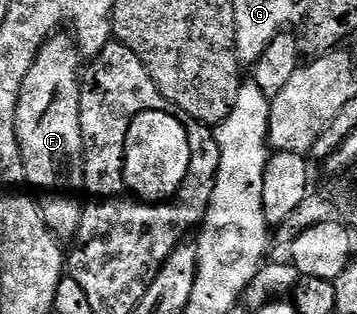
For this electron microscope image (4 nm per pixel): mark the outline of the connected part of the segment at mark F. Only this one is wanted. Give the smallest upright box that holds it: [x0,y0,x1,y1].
[17,32,87,240]

